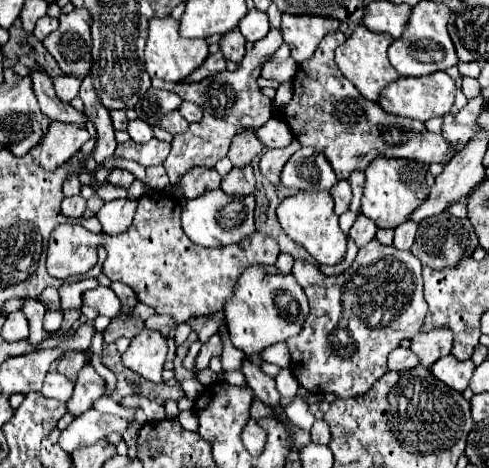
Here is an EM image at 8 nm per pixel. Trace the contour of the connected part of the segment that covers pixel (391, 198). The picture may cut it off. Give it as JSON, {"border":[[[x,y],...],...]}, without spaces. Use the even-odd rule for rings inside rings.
{"border":[[[377,157],[371,161],[371,165],[365,169],[365,187],[363,187],[363,199],[361,199],[361,213],[375,221],[379,229],[395,229],[401,223],[409,221],[411,213],[429,197],[431,185],[435,183],[435,177],[431,177],[429,167],[419,161],[407,161],[407,159],[387,159]]]}

